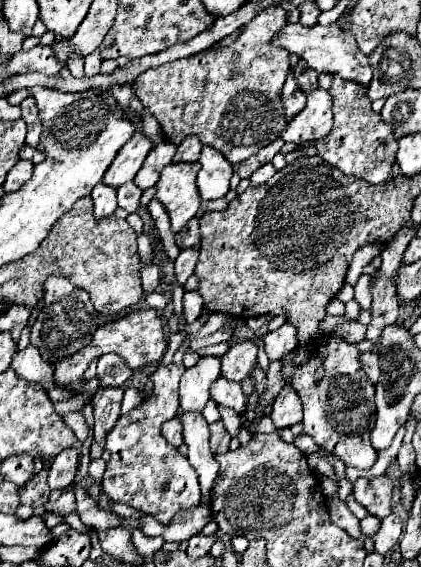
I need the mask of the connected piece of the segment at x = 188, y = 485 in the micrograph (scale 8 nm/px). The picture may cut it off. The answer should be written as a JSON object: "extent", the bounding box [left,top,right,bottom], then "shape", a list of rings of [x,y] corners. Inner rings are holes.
{"extent":[103,364,201,524],"shape":[[[183,364],[159,366],[149,378],[153,382],[153,392],[129,414],[121,416],[115,430],[107,434],[105,450],[111,457],[103,474],[103,492],[111,502],[131,504],[143,514],[151,514],[161,524],[169,524],[179,510],[193,508],[201,502],[199,480],[195,468],[187,462],[179,450],[161,436],[161,424],[175,418],[179,406],[179,378],[185,372]],[[131,414],[141,416],[141,420]]]}

